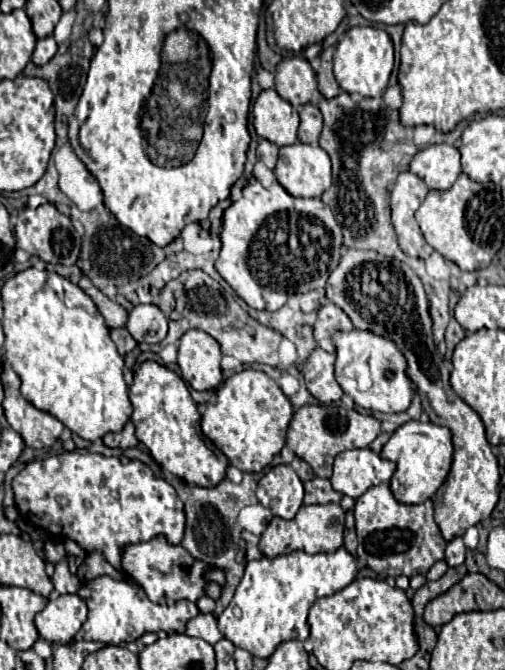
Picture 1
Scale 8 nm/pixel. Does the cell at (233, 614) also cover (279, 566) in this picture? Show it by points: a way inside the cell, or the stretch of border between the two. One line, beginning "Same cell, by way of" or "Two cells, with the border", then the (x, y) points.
Same cell, by way of (238, 625), (251, 614), (260, 603), (269, 580)

